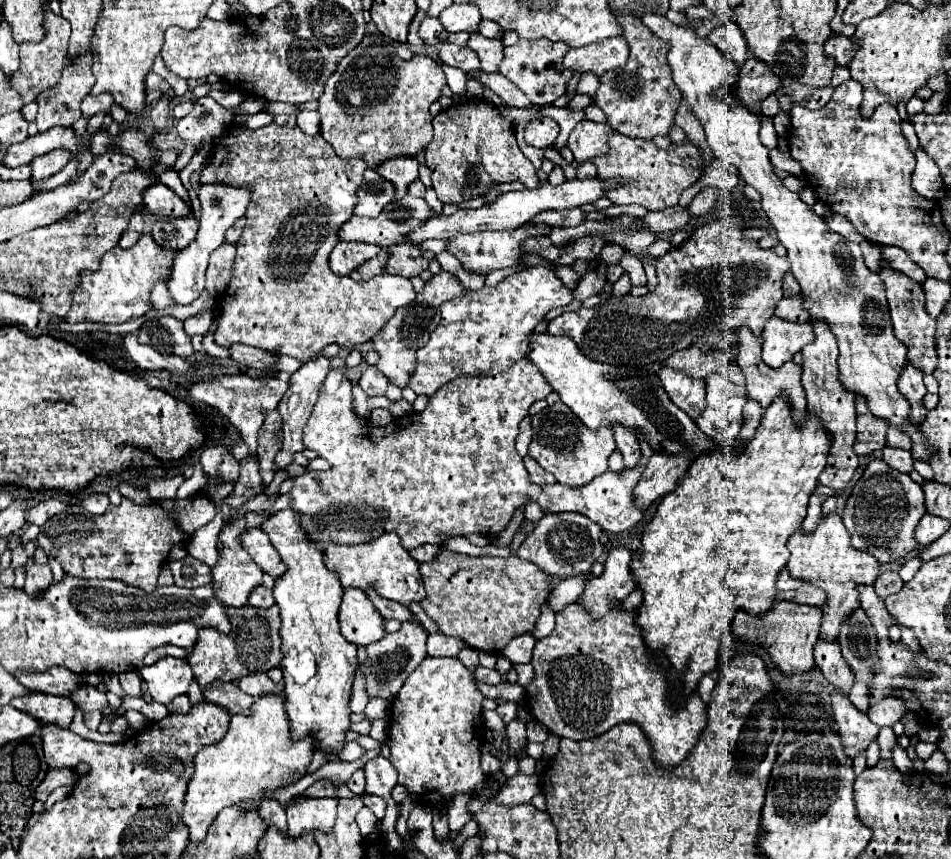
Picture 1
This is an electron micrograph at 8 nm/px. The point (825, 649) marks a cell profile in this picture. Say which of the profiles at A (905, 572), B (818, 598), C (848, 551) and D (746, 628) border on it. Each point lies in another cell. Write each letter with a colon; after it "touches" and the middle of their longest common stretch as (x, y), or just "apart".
A: apart
B: apart
C: touches (827, 638)
D: touches (813, 652)

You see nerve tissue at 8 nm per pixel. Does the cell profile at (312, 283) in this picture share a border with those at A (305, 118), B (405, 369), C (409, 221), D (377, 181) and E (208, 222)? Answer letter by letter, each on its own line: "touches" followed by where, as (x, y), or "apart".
A: touches (305, 132)
B: touches (393, 314)
C: touches (341, 226)
D: touches (357, 190)
E: touches (233, 185)

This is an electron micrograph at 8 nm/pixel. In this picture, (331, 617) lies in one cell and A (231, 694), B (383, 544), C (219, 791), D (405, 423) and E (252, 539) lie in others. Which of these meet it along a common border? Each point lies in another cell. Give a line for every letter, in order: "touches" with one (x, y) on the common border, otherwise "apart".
A: apart
B: touches (332, 569)
C: touches (290, 725)
D: touches (303, 525)
E: touches (275, 551)

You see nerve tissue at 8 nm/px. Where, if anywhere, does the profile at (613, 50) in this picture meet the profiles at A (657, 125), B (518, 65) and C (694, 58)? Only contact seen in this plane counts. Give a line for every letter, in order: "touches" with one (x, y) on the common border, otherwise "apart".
A: touches (626, 59)
B: touches (564, 65)
C: apart

